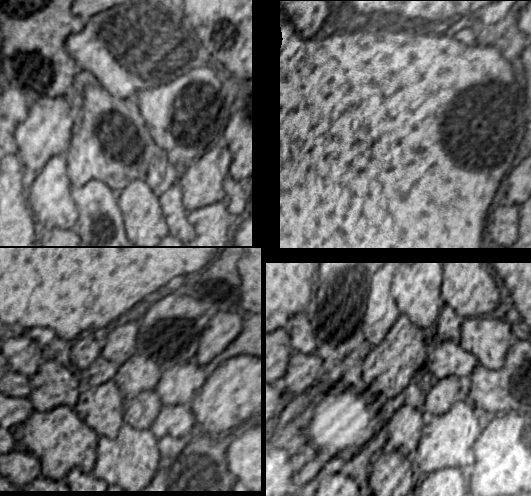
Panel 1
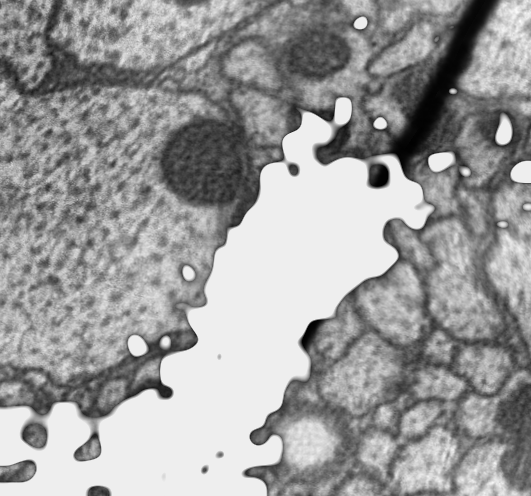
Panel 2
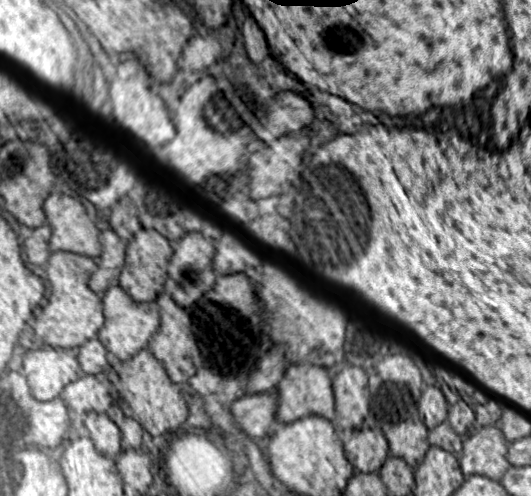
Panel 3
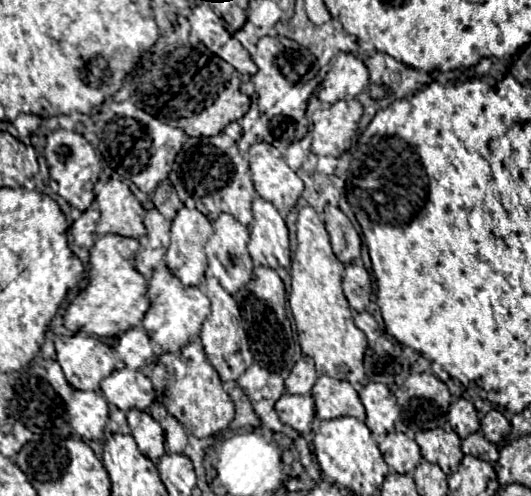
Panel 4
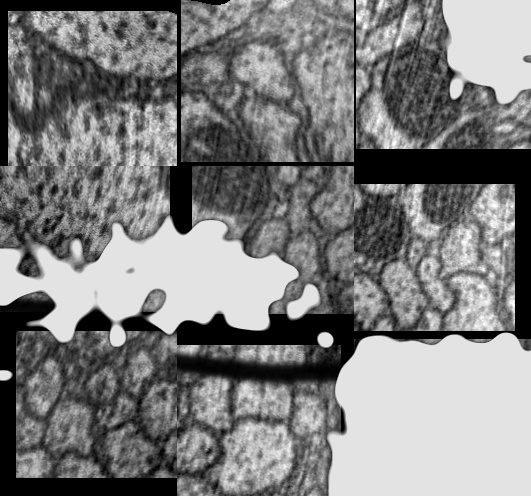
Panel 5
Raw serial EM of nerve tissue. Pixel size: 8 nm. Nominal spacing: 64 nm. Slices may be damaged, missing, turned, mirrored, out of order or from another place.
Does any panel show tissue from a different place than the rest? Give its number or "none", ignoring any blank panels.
none

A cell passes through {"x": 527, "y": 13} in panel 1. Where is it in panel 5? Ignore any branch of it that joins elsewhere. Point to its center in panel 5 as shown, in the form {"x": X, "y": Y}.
{"x": 258, "y": 65}

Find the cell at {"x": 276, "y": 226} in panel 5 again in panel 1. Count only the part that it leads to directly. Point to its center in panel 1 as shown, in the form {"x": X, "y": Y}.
{"x": 522, "y": 182}

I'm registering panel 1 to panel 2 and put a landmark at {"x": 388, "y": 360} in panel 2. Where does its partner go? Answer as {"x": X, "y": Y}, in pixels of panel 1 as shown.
{"x": 416, "y": 341}

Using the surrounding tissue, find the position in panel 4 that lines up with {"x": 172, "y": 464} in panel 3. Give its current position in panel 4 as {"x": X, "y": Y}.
{"x": 220, "y": 465}

